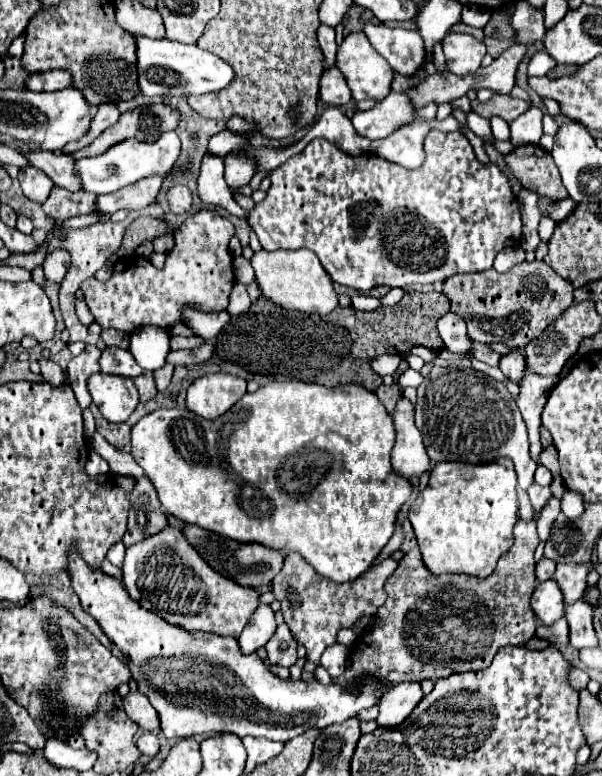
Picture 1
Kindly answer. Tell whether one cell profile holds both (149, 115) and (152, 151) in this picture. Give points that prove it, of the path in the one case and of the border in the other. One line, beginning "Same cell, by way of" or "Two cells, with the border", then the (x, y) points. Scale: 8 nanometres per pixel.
Two cells, with the border (112, 146), (128, 138), (137, 138), (142, 142), (153, 142), (160, 139), (160, 136), (166, 132), (176, 131)

